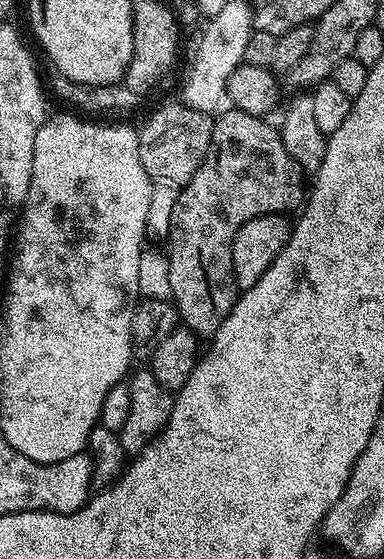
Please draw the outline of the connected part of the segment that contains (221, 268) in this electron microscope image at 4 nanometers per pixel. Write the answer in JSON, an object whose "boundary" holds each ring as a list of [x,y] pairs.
{"boundary":[[[231,107],[220,112],[214,122],[209,151],[201,167],[197,167],[193,179],[189,179],[189,183],[178,190],[171,212],[171,254],[167,257],[167,289],[171,292],[170,300],[179,313],[180,322],[203,339],[214,337],[237,300],[231,254],[237,231],[258,217],[291,215],[291,212],[294,214],[305,201],[303,168],[297,159],[293,159],[293,155],[289,155],[289,151],[285,151],[283,134],[276,126],[274,129],[270,125],[270,120]]]}

